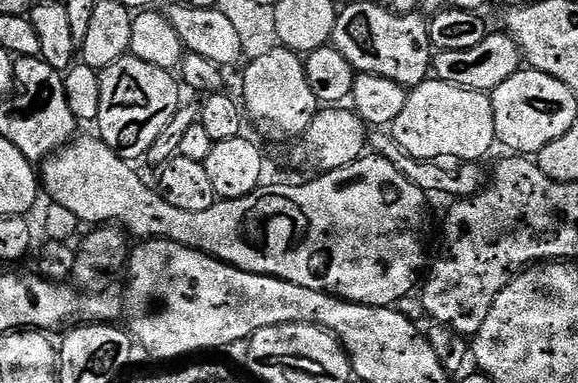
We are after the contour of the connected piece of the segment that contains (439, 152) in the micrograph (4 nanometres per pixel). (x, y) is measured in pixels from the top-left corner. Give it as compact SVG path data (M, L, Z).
M434 78L408 91L405 110L397 114L389 132L403 152L418 160L452 156L460 162L479 162L497 144L490 95Z

